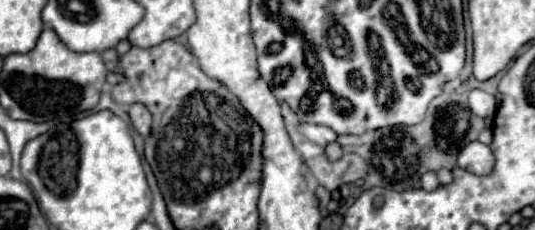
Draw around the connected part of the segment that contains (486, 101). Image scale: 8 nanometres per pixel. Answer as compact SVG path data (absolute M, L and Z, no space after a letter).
M474 89L468 97L468 105L470 105L470 111L478 117L490 117L496 113L496 101L490 93L484 93L484 91L478 91Z

